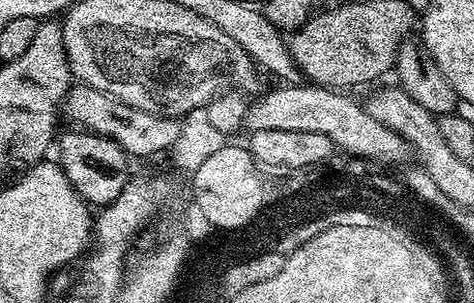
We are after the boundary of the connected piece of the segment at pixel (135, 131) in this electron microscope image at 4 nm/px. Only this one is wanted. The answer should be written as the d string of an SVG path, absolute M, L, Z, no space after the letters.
M82 83L72 84L67 99L61 106L62 112L72 121L72 126L80 130L108 137L124 150L128 158L155 157L158 153L171 151L181 132L182 123L177 117L158 117L149 115L149 111L137 111L105 91L97 91Z

